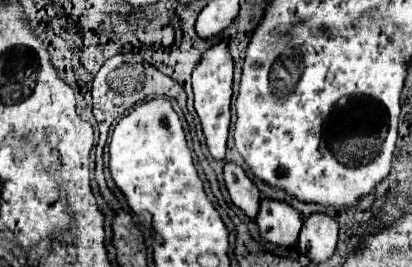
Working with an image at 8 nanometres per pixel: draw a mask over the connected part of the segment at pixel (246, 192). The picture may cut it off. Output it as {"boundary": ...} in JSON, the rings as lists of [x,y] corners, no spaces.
{"boundary":[[[233,163],[225,165],[225,187],[229,191],[231,201],[239,209],[243,209],[243,213],[251,221],[255,221],[261,195],[257,191],[257,187],[253,185],[253,181],[245,175],[245,171],[239,165],[233,165]]]}

